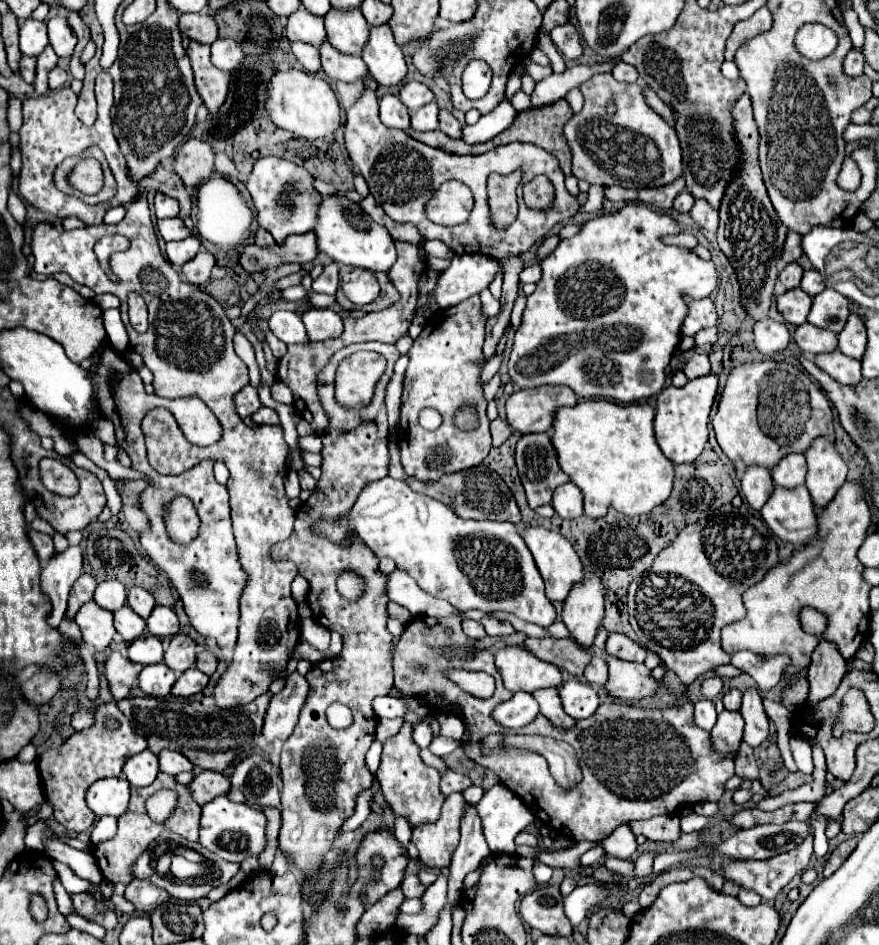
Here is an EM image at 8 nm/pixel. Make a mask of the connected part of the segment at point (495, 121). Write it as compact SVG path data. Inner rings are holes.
M503 96L501 104L489 114L481 116L475 126L463 126L463 140L467 144L487 142L497 134L501 134L505 128L509 128L513 118L515 118L515 108L511 108L511 100Z

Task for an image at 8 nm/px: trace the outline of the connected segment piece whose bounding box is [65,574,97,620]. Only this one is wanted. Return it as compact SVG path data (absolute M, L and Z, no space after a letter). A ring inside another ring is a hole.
M81 574L79 580L73 584L71 588L71 594L69 594L69 606L67 606L67 612L65 612L65 618L67 620L73 620L77 610L87 604L89 600L93 600L93 592L97 588L97 580L89 574Z

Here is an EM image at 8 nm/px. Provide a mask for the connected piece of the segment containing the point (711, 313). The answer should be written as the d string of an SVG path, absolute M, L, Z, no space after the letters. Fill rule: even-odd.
M689 296L685 298L689 302L689 314L683 322L681 334L685 336L695 336L699 330L703 328L711 328L719 324L717 312L715 312L715 304L711 298L703 298L703 300L691 300Z

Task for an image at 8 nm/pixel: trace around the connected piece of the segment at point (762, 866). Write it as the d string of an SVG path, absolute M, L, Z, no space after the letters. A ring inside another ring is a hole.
M813 820L807 822L809 824L809 834L807 834L807 840L803 840L803 844L799 844L799 848L791 850L791 852L785 852L785 854L779 854L779 856L773 856L769 860L761 860L757 864L751 864L751 862L743 862L743 860L735 860L735 862L729 862L723 866L725 870L725 878L727 880L733 880L737 882L741 888L749 888L749 890L755 890L761 898L765 900L771 900L779 894L779 890L789 884L789 880L807 868L809 864L809 858L813 854Z

